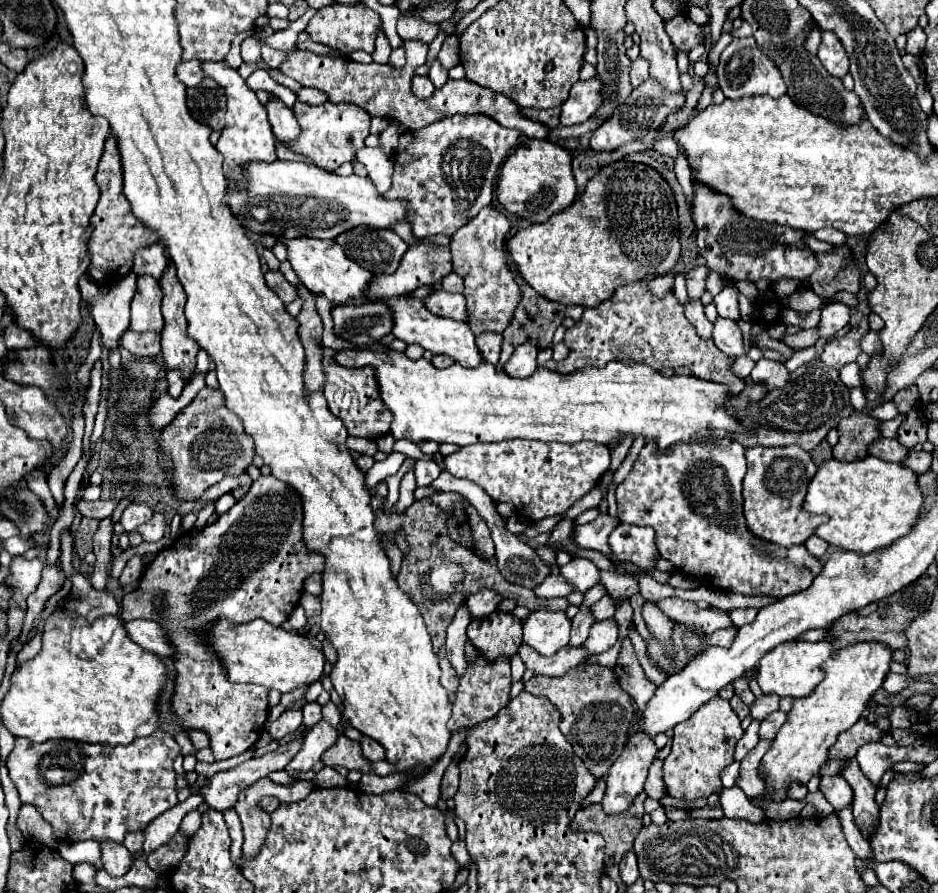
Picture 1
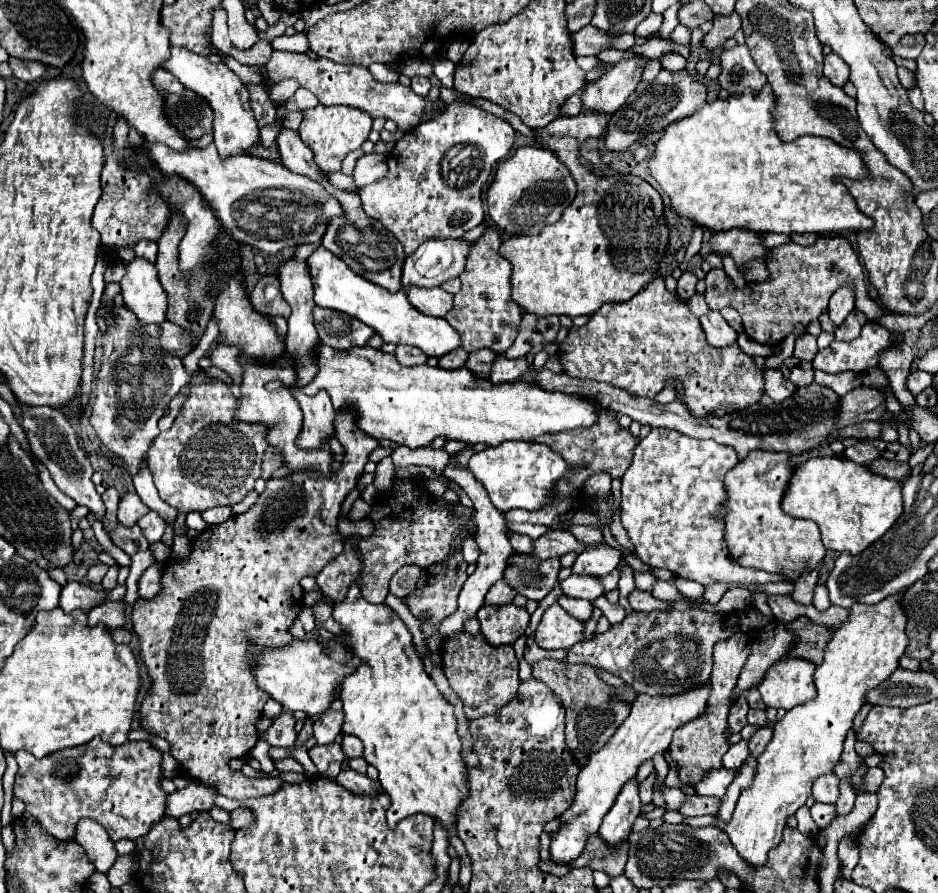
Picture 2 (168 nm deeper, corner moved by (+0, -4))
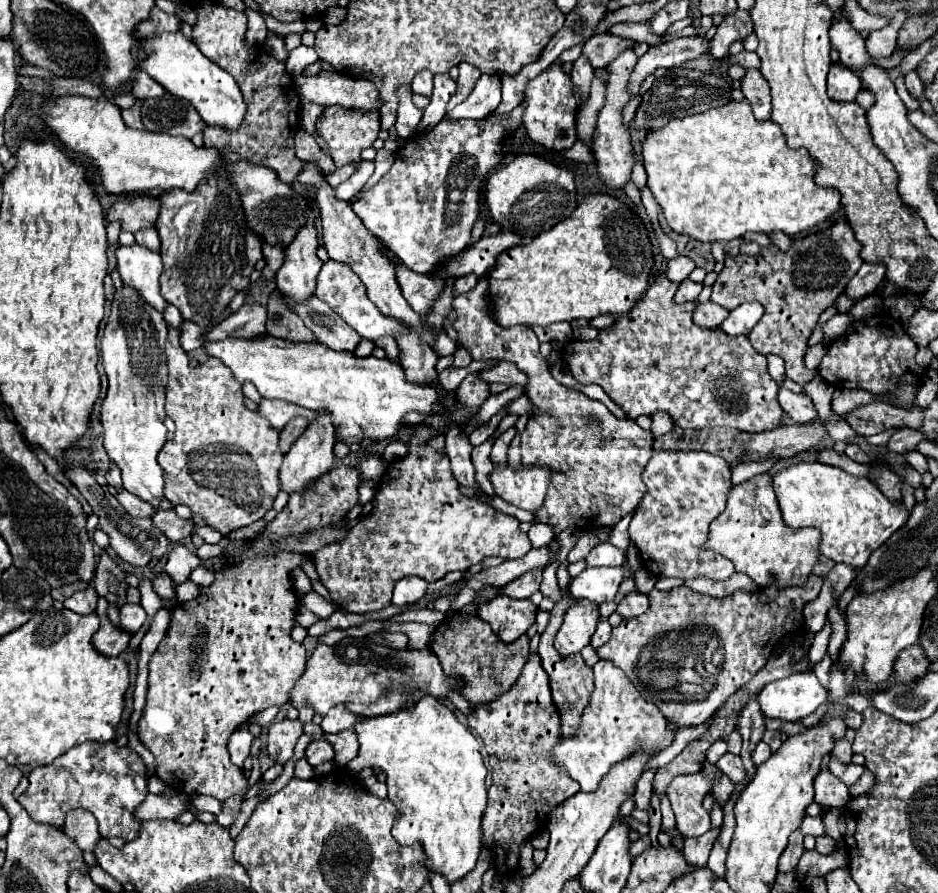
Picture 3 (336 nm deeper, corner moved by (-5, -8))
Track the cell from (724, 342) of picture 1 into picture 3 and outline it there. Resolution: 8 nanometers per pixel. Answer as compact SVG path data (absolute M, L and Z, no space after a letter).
M706 302L706 304L696 304L694 310L694 324L698 324L700 328L718 328L728 316L728 310L724 310L722 306L716 306L714 302Z

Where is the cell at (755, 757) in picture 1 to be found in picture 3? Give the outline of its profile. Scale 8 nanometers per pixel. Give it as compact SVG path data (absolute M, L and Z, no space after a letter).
M712 828L698 838L684 838L684 852L686 852L686 858L690 858L690 864L696 864L696 866L706 864L712 844L718 838L718 832L720 828Z

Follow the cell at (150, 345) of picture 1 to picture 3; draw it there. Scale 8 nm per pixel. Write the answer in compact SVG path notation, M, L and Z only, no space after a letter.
M248 302L236 314L228 316L224 322L220 322L210 332L206 332L202 336L202 344L212 342L212 340L214 342L224 340L228 336L232 336L232 338L254 338L258 334L266 334L264 324L266 324L266 308L256 304L256 302Z

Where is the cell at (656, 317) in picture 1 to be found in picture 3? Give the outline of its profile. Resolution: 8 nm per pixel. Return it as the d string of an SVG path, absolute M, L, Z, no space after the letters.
M658 276L650 288L644 292L642 300L628 312L614 320L612 326L600 330L598 338L592 342L574 340L564 348L564 362L572 376L580 384L598 384L604 392L622 406L628 418L638 418L640 414L652 416L664 410L672 416L674 424L680 428L736 428L744 432L764 432L780 426L782 408L778 404L776 392L778 384L768 374L766 358L754 352L746 336L728 336L720 328L704 330L692 322L696 304L684 302L676 304L674 294L678 284L670 282L666 276Z

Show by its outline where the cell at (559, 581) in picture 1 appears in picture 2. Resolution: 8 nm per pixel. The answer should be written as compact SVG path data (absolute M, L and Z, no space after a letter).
M571 574L569 578L561 580L563 594L573 596L573 598L585 598L585 600L595 600L605 594L601 578L597 576L575 576Z

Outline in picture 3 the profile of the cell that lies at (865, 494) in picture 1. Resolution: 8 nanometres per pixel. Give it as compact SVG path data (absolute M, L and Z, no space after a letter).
M822 462L794 464L774 474L774 492L790 528L818 528L822 532L822 556L850 566L866 564L870 552L882 546L908 520L906 506L886 498L874 482Z

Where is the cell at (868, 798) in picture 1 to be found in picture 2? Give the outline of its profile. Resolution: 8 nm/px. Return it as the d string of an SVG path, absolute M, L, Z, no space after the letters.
M849 730L849 736L845 738L845 748L843 748L843 754L841 754L841 760L837 762L837 770L835 770L835 776L837 778L847 778L851 776L851 782L853 786L857 788L863 780L863 774L865 774L865 766L861 764L861 756L857 756L855 752L855 732Z

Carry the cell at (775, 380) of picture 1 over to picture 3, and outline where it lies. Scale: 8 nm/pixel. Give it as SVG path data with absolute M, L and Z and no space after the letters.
M780 388L778 402L780 402L782 410L796 422L806 422L806 420L812 420L814 416L818 416L814 402L806 394L796 394L786 388Z

